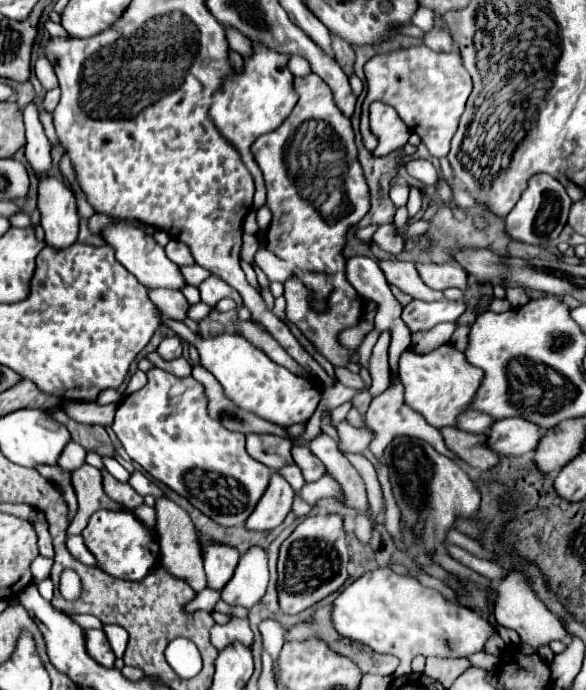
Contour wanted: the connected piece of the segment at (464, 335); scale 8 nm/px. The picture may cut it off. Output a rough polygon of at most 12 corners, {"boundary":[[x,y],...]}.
{"boundary":[[458,327],[450,339],[456,349],[466,349],[468,327]]}

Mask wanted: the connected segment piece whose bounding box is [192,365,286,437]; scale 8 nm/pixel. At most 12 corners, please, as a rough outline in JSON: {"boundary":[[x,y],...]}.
{"boundary":[[204,367],[192,377],[206,387],[210,417],[230,431],[274,433],[284,427],[242,411]]}

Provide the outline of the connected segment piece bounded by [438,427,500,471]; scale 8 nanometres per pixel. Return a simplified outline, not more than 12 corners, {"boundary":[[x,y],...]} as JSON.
{"boundary":[[442,427],[446,447],[472,469],[488,471],[500,459],[484,435]]}

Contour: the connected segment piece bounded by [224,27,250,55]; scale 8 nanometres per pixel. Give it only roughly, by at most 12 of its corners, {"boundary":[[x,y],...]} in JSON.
{"boundary":[[230,27],[226,39],[230,49],[238,53],[248,53],[248,39]]}

